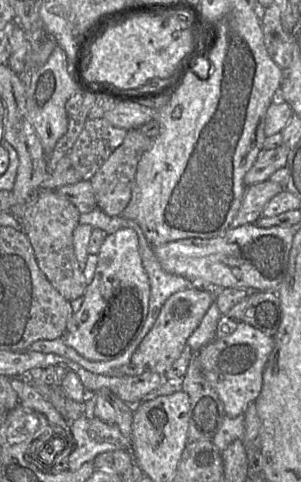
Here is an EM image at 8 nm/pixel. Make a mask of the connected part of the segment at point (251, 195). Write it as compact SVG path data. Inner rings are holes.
M269 180L246 187L241 206L231 223L231 228L255 224L263 216L262 212L268 202L283 190L284 185Z

